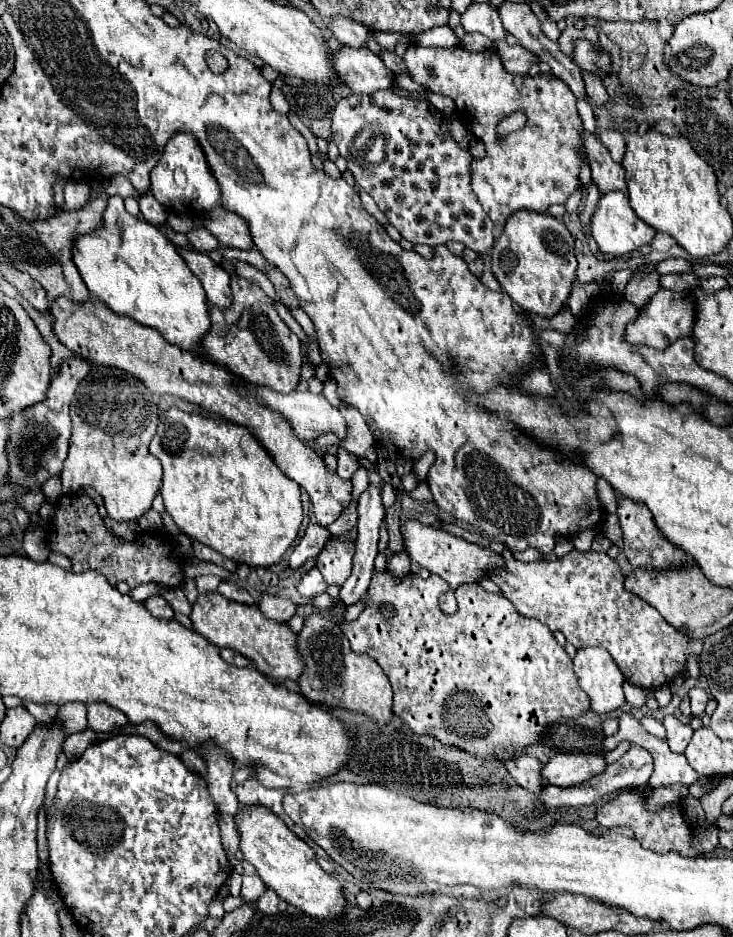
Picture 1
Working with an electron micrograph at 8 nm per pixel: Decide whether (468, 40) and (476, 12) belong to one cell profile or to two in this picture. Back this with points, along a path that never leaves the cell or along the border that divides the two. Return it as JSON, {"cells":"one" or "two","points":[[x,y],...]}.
{"cells":"two","points":[[466,32],[480,33],[482,36],[489,38],[492,42],[495,43]]}

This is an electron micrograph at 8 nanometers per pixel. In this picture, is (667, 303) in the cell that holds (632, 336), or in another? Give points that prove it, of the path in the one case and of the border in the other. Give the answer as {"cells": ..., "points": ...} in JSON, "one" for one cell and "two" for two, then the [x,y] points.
{"cells":"one","points":[[656,324],[656,313]]}

